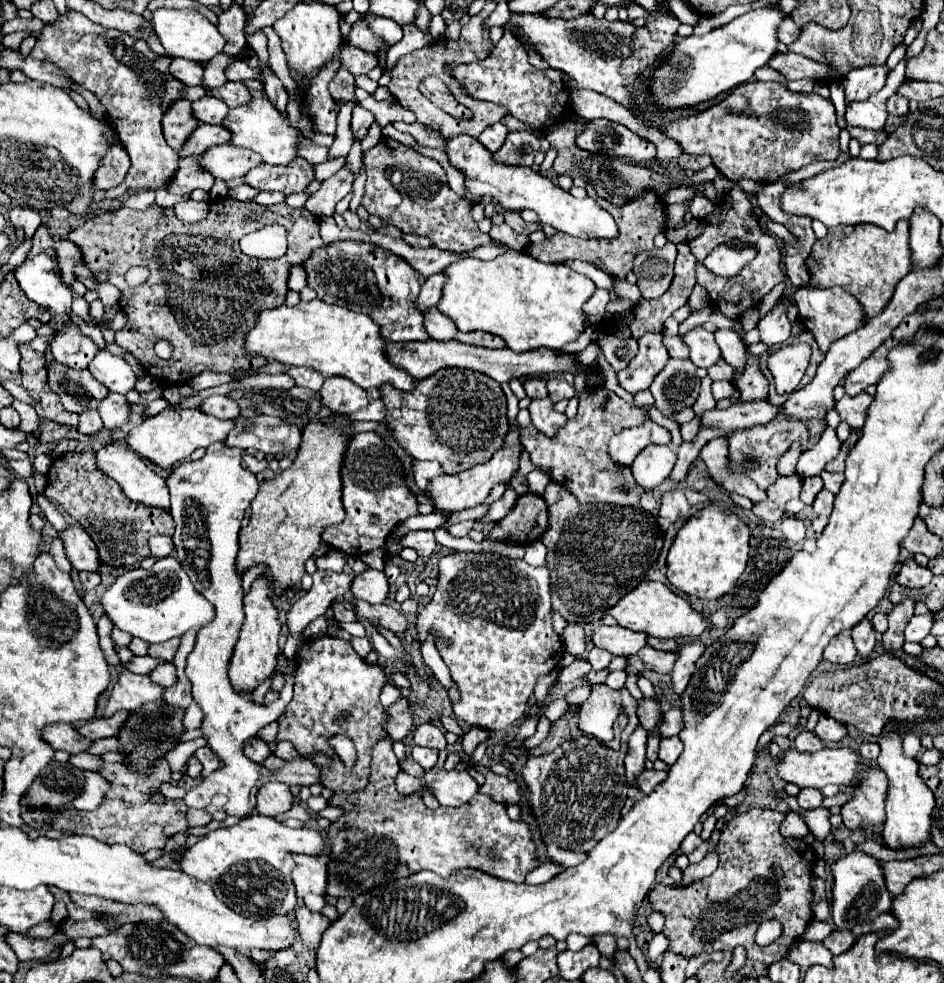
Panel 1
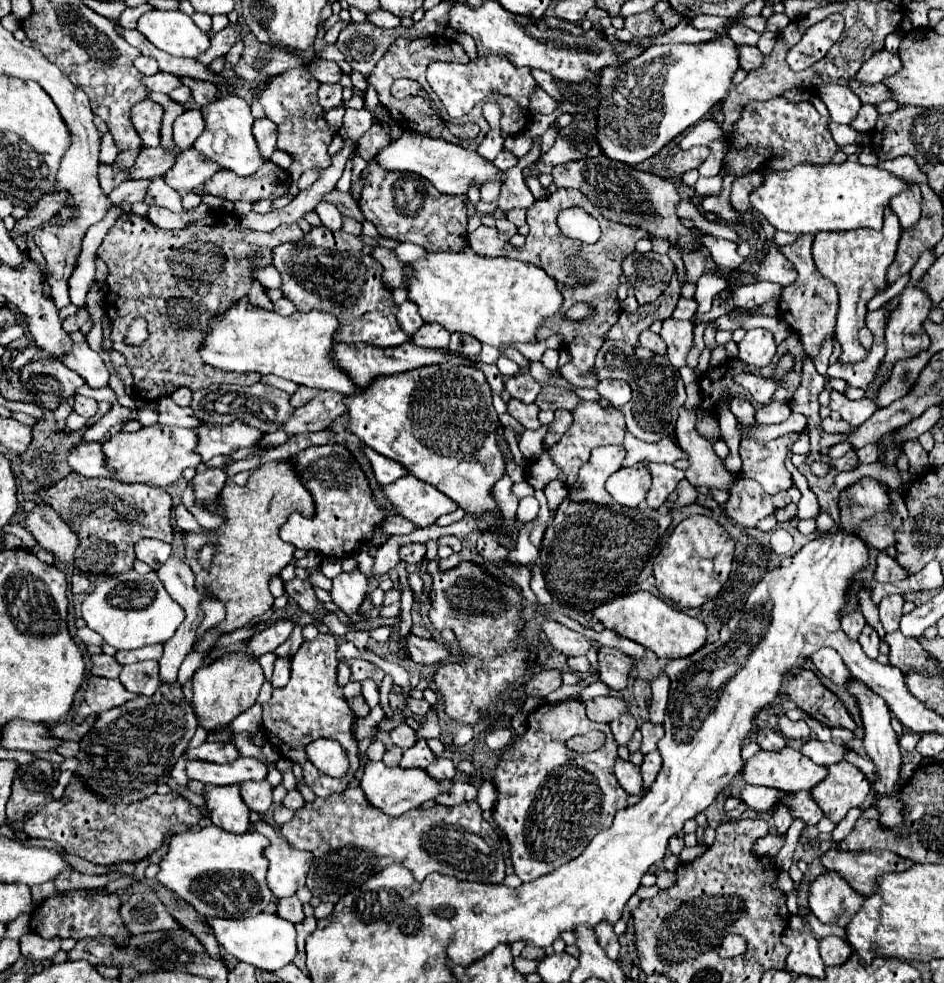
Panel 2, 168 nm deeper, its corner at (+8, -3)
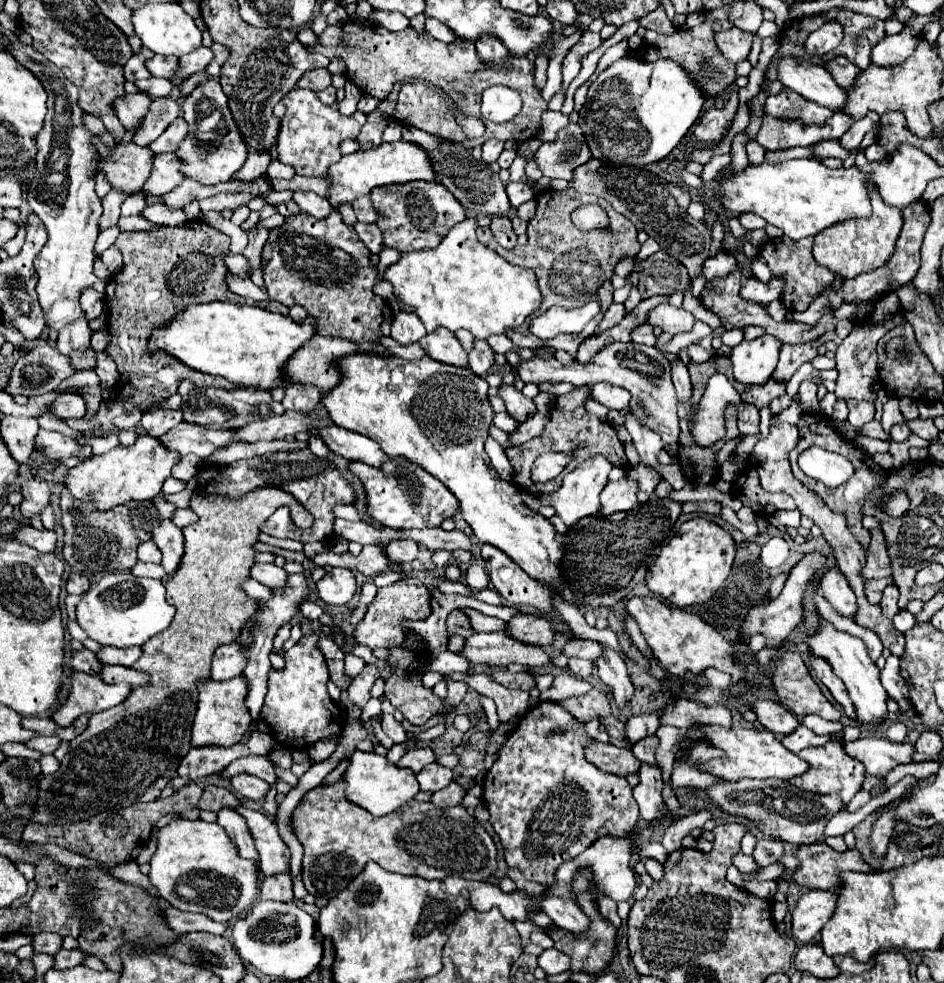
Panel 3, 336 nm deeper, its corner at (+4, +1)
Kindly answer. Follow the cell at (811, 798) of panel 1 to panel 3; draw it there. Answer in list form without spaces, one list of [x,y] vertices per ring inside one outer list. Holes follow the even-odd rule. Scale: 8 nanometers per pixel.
[[[760,839],[752,857],[762,865],[770,865],[770,863],[776,863],[782,855],[784,855],[784,847],[786,847],[786,841],[780,841],[780,839]]]

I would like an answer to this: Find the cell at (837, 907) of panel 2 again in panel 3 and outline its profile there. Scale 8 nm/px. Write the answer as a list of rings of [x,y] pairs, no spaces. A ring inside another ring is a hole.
[[[812,889],[802,895],[792,911],[792,935],[794,939],[808,943],[826,925],[836,909],[836,893],[826,889]]]

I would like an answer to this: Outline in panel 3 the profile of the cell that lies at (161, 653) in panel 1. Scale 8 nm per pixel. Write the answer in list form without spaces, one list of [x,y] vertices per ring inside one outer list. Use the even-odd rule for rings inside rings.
[[[102,647],[96,655],[104,665],[126,665],[126,667],[130,667],[142,655],[142,647],[132,647],[132,649]]]

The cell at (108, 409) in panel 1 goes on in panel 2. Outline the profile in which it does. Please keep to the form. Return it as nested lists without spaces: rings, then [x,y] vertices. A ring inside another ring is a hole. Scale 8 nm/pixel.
[[[76,395],[74,397],[74,405],[72,405],[72,411],[82,415],[82,417],[92,417],[96,411],[98,411],[98,403],[90,397],[82,397],[82,395]]]

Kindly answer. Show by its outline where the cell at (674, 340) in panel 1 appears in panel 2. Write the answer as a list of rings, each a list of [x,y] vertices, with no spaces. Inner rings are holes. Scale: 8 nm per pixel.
[[[652,331],[640,333],[638,345],[640,345],[640,347],[646,347],[646,349],[658,353],[658,355],[666,355],[666,345],[664,345],[664,341],[662,341],[656,333],[652,333]]]

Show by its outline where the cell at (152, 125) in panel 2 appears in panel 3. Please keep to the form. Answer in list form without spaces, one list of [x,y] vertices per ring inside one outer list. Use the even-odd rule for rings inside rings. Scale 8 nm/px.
[[[136,93],[136,95],[124,95],[124,97],[116,99],[114,109],[116,109],[120,123],[128,131],[136,131],[136,129],[140,129],[140,121],[144,121],[144,113],[148,113],[150,103],[152,103],[152,99],[148,95]]]

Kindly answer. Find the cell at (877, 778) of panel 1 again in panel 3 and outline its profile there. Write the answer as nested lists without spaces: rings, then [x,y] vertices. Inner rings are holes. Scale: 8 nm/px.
[[[828,741],[824,747],[806,747],[800,751],[800,757],[804,761],[810,763],[810,769],[802,775],[792,779],[792,785],[810,791],[810,793],[820,793],[820,795],[828,795],[828,793],[836,793],[842,797],[844,805],[850,803],[850,799],[862,789],[862,781],[864,781],[864,765],[860,765],[860,761],[848,757],[840,745],[840,741]]]

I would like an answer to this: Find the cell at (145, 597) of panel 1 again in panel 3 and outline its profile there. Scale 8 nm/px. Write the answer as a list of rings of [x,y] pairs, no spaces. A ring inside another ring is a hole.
[[[130,571],[108,573],[102,581],[82,595],[76,607],[76,621],[90,639],[110,647],[142,647],[150,637],[168,629],[176,609],[166,601],[164,583],[148,577],[134,577]]]

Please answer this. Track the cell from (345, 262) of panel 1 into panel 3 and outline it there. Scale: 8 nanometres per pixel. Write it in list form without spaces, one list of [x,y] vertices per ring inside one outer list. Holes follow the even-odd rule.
[[[332,211],[326,219],[300,213],[284,225],[274,227],[264,245],[262,261],[270,299],[286,307],[302,305],[308,315],[318,319],[318,335],[342,337],[356,343],[380,343],[382,337],[390,335],[394,311],[372,291],[378,269],[370,263],[364,241],[356,237],[354,227],[342,221],[338,211]]]

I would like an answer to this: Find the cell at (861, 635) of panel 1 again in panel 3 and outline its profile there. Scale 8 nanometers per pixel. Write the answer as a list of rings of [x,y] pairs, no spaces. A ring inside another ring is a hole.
[[[838,569],[828,571],[820,579],[820,589],[822,589],[822,597],[834,607],[838,615],[854,619],[854,613],[858,613],[856,595],[852,593],[846,577]]]

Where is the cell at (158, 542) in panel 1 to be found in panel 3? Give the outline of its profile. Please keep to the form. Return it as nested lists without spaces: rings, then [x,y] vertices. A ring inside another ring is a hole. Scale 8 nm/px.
[[[146,541],[146,543],[140,543],[138,545],[138,559],[140,561],[150,561],[150,563],[160,563],[162,553],[156,547],[154,541]]]

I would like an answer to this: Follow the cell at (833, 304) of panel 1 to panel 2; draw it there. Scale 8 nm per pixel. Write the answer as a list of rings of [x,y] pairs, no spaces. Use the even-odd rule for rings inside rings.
[[[800,235],[794,243],[784,245],[780,249],[782,255],[796,267],[798,279],[792,283],[792,287],[784,287],[778,309],[780,309],[780,317],[790,325],[790,329],[794,333],[798,333],[798,337],[804,345],[804,351],[810,357],[816,357],[824,337],[834,333],[836,313],[838,313],[838,293],[836,293],[836,287],[818,273],[812,253],[810,253],[812,241],[814,241],[814,235]]]

